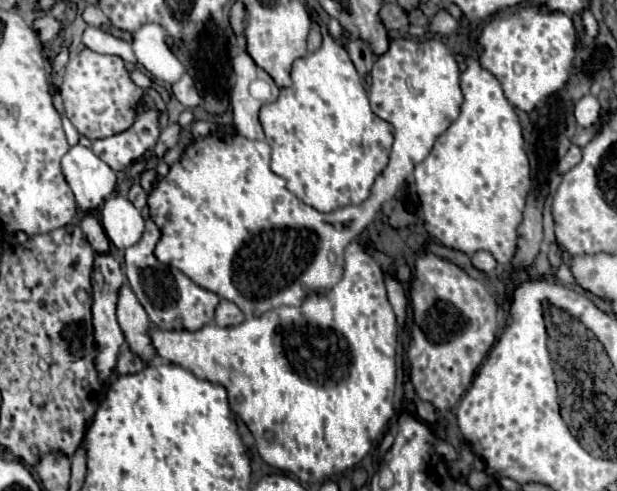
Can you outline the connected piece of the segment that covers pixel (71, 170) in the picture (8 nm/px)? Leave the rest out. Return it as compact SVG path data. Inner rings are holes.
M75 145L61 159L61 171L81 211L93 213L115 189L115 171L91 149Z

